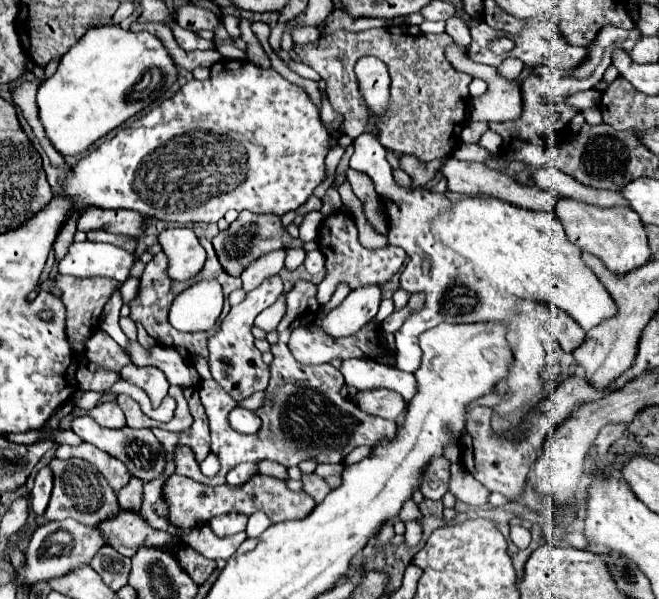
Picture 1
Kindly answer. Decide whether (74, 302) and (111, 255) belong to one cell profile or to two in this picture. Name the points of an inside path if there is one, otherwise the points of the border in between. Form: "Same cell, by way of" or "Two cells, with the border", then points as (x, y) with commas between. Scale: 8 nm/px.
Two cells, with the border (59, 274), (74, 276), (77, 278), (101, 277), (115, 279), (119, 282), (124, 281)

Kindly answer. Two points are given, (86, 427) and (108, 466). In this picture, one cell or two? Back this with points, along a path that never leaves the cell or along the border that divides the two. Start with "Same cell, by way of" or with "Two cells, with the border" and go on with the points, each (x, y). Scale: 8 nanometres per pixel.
Two cells, with the border (84, 441), (97, 446), (99, 450), (107, 452), (113, 458), (121, 460), (127, 466), (127, 470), (129, 470), (131, 475)

